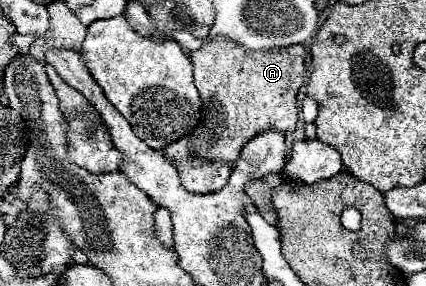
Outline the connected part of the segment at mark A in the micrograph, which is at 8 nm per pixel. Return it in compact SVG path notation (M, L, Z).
M215 35L191 53L195 65L195 87L203 101L203 119L191 135L163 149L169 159L219 159L237 161L241 147L261 131L271 127L293 131L297 123L295 95L305 83L305 47L249 51L241 45Z

